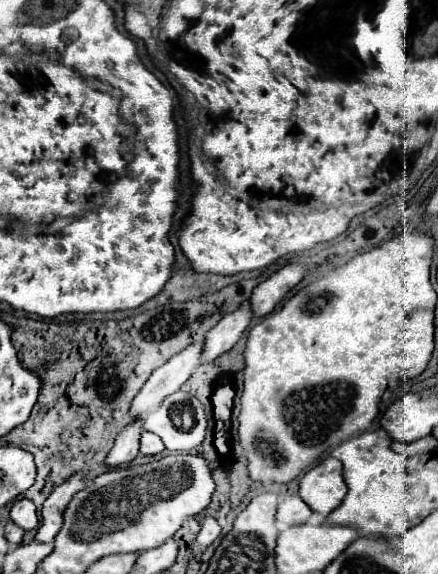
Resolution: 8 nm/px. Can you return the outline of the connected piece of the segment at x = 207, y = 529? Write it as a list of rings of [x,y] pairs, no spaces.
[[[207,516],[207,518],[201,522],[201,532],[197,534],[197,542],[199,542],[201,546],[211,546],[220,534],[221,526],[217,524],[217,520]]]

